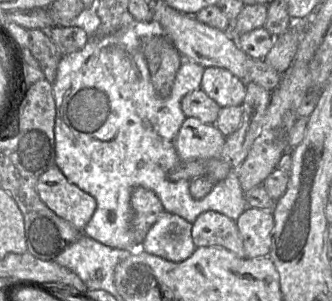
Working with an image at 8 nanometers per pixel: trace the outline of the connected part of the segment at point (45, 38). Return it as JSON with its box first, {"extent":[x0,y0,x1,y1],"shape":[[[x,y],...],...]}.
{"extent":[28,28,62,84],"shape":[[[32,28],[28,29],[28,34],[29,49],[38,61],[45,79],[53,84],[62,55],[47,31],[41,28]]]}

